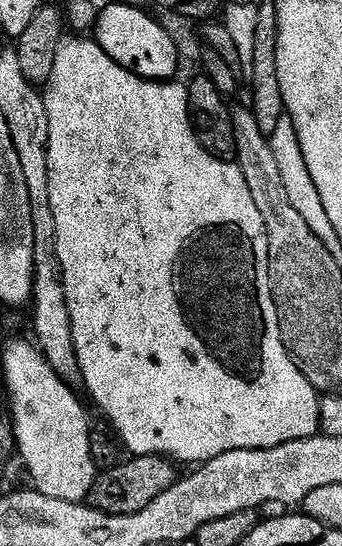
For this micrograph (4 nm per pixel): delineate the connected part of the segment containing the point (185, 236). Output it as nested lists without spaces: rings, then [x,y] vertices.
[[[66,36],[66,37],[63,37],[63,39],[62,39],[62,43],[61,43],[61,44],[60,44],[60,48],[59,48],[59,49],[58,49],[58,51],[57,51],[57,52],[56,52],[56,65],[54,65],[54,66],[53,66],[53,68],[52,68],[52,76],[51,76],[51,77],[50,77],[50,81],[49,81],[49,82],[47,82],[47,83],[46,83],[46,85],[45,85],[45,87],[44,87],[44,97],[45,97],[45,99],[46,99],[46,111],[47,111],[47,112],[48,112],[48,188],[49,188],[49,189],[50,189],[50,192],[49,192],[49,199],[50,199],[50,200],[52,200],[52,216],[56,216],[56,256],[60,256],[60,264],[61,264],[61,265],[62,265],[62,275],[63,275],[63,276],[64,276],[64,292],[65,292],[65,293],[66,293],[66,303],[67,303],[67,304],[68,304],[68,316],[69,316],[69,317],[70,317],[70,319],[71,319],[71,320],[72,320],[72,340],[73,340],[73,341],[74,341],[74,347],[75,347],[75,348],[76,348],[76,360],[77,360],[77,361],[78,361],[78,372],[79,372],[79,375],[80,375],[80,382],[83,382],[83,384],[84,384],[84,385],[86,385],[86,390],[87,390],[87,392],[88,392],[88,393],[90,393],[90,398],[91,398],[91,400],[92,400],[92,401],[94,401],[94,406],[95,406],[95,408],[96,408],[96,409],[98,409],[98,410],[99,410],[99,412],[100,412],[100,413],[102,413],[102,414],[103,414],[103,416],[104,416],[104,417],[106,417],[106,418],[107,418],[107,420],[108,420],[108,421],[110,421],[110,426],[111,426],[111,427],[110,427],[110,426],[109,426],[109,429],[110,429],[110,430],[111,430],[111,431],[113,431],[113,433],[114,433],[114,434],[115,434],[115,435],[116,435],[116,438],[117,438],[117,441],[118,441],[118,442],[119,442],[119,443],[121,443],[121,445],[122,445],[122,446],[123,446],[123,447],[125,447],[125,449],[126,449],[126,450],[127,450],[127,451],[129,451],[129,450],[128,450],[128,449],[130,449],[130,450],[131,450],[131,451],[130,451],[130,452],[129,452],[129,453],[130,453],[130,454],[131,454],[131,455],[134,455],[134,456],[141,456],[141,455],[143,455],[143,454],[161,454],[161,455],[162,455],[162,457],[163,457],[163,458],[168,458],[168,459],[171,459],[171,460],[173,460],[173,461],[174,461],[174,462],[175,462],[175,463],[178,463],[178,464],[183,464],[183,463],[182,463],[182,462],[194,462],[194,463],[190,463],[190,464],[201,464],[201,463],[203,463],[203,462],[207,462],[207,461],[208,461],[208,460],[212,460],[212,459],[213,459],[213,458],[215,458],[215,457],[216,457],[216,456],[224,456],[224,452],[236,452],[236,451],[237,451],[237,450],[271,450],[271,449],[272,449],[272,448],[276,448],[276,447],[277,447],[277,446],[282,446],[282,445],[283,445],[283,444],[285,444],[285,443],[286,443],[286,442],[302,442],[302,441],[304,441],[304,440],[305,440],[305,438],[312,438],[312,437],[315,437],[315,435],[317,435],[317,434],[318,434],[318,433],[319,433],[319,430],[320,430],[320,423],[321,423],[321,421],[322,421],[322,408],[321,408],[321,405],[320,405],[320,395],[319,395],[319,393],[318,393],[318,391],[317,391],[317,390],[315,390],[315,389],[314,389],[314,386],[313,386],[313,385],[312,385],[312,384],[311,384],[311,383],[310,383],[310,381],[309,381],[309,380],[307,380],[307,379],[306,379],[306,378],[305,378],[305,377],[304,377],[304,375],[303,375],[303,374],[302,374],[302,373],[300,373],[300,371],[298,371],[298,369],[297,369],[297,368],[296,368],[296,364],[295,364],[295,363],[294,363],[294,361],[293,361],[293,360],[292,360],[292,356],[291,356],[291,355],[290,355],[290,353],[289,353],[289,352],[288,352],[288,348],[287,348],[287,347],[286,347],[286,345],[285,345],[285,344],[284,344],[284,340],[283,340],[283,339],[282,339],[282,333],[281,333],[281,332],[280,332],[280,320],[279,320],[279,319],[278,319],[278,313],[277,313],[277,312],[276,312],[276,304],[275,304],[275,303],[274,303],[274,297],[273,297],[273,296],[272,296],[272,288],[271,288],[271,287],[270,287],[270,253],[269,253],[269,252],[268,252],[268,232],[267,232],[267,231],[266,231],[266,229],[265,229],[265,228],[264,228],[264,216],[260,216],[260,208],[256,208],[256,200],[252,200],[252,192],[250,192],[250,191],[249,191],[249,190],[248,190],[248,180],[244,180],[244,172],[240,172],[240,168],[239,168],[239,167],[238,167],[238,165],[236,165],[236,164],[235,164],[235,163],[234,163],[234,162],[225,162],[225,161],[224,161],[224,160],[220,160],[220,159],[219,159],[219,158],[217,158],[217,157],[216,157],[216,156],[212,156],[212,155],[211,155],[211,154],[210,154],[210,153],[209,153],[209,152],[207,152],[207,151],[206,151],[206,150],[205,150],[205,148],[203,148],[203,147],[202,147],[202,145],[201,145],[201,144],[200,144],[200,140],[199,140],[199,139],[198,139],[198,138],[197,138],[197,136],[195,136],[195,135],[194,135],[194,123],[193,123],[193,122],[191,122],[191,120],[190,120],[190,92],[189,92],[189,89],[187,89],[187,87],[186,87],[186,86],[185,86],[185,85],[183,85],[183,86],[181,86],[181,84],[180,84],[180,83],[178,83],[178,80],[171,80],[171,81],[150,81],[150,80],[148,80],[148,79],[144,79],[144,78],[141,78],[141,77],[140,77],[140,76],[138,76],[138,75],[136,75],[136,74],[134,74],[134,73],[133,73],[133,72],[131,72],[131,71],[126,71],[126,70],[125,70],[125,68],[124,68],[124,67],[121,67],[121,66],[120,66],[120,64],[118,64],[118,63],[117,63],[117,62],[115,62],[115,61],[114,61],[114,60],[112,60],[112,58],[111,58],[111,56],[108,56],[108,55],[106,55],[106,54],[105,54],[105,52],[103,52],[103,51],[102,51],[102,49],[101,49],[101,47],[99,47],[99,46],[98,46],[98,43],[97,43],[97,42],[96,42],[96,41],[94,41],[94,40],[91,40],[91,39],[90,39],[90,38],[89,38],[89,37],[86,37],[86,36]]]

